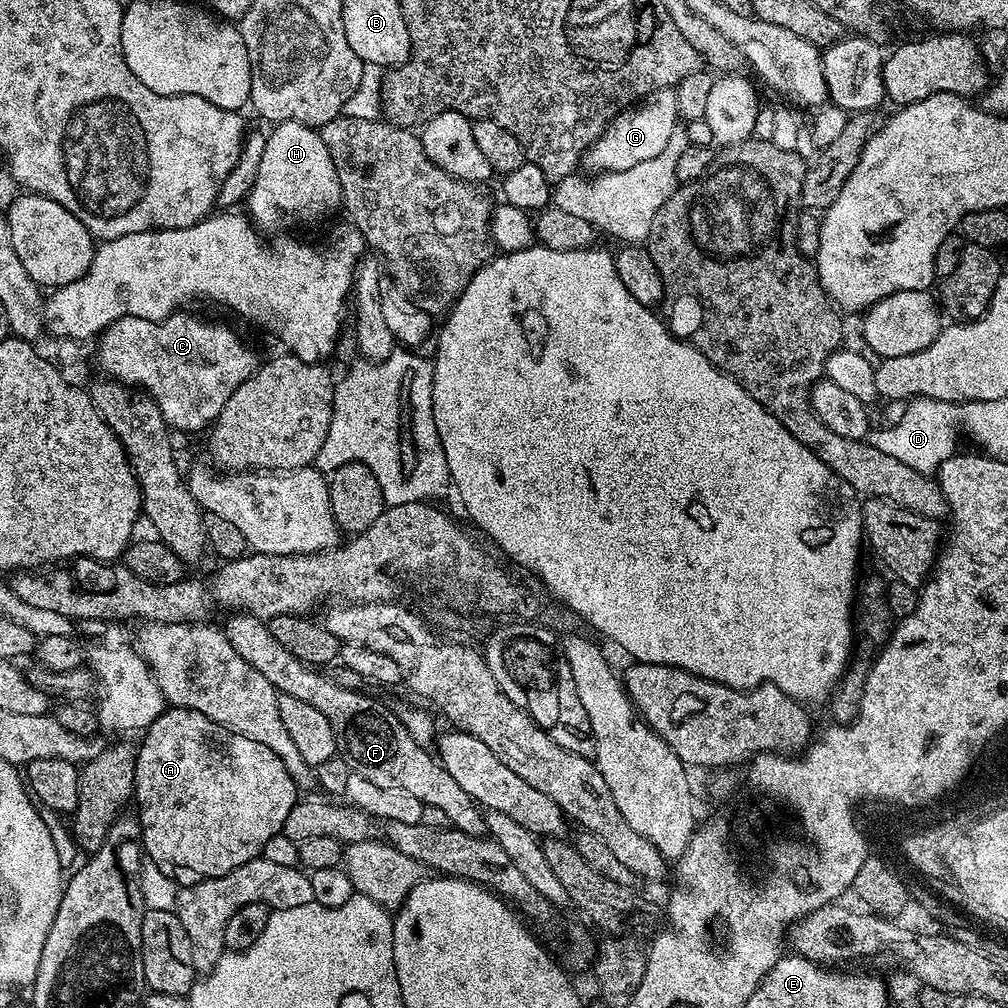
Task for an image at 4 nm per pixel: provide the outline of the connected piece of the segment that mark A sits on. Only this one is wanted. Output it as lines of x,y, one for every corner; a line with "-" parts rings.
171,706
165,707
164,713
143,733
142,739
144,741
136,748
134,808
136,804
137,810
135,809
135,811
138,813
140,822
140,840
142,845
144,844
144,852
148,855
147,859
154,866
158,866
158,870
162,870
162,874
166,874
166,878
175,880
177,885
183,886
196,884
199,880
209,880
211,876
230,874
230,870
257,859
266,846
266,842
270,841
270,838
274,838
275,835
283,833
286,818
289,817
290,810
294,810
298,799
298,793
296,793
298,785
296,779
286,770
286,766
282,766
282,758
278,758
278,754
274,754
274,750
270,750
270,746
262,746
262,742
254,742
254,738
246,738
242,734
218,726
218,722
206,718
206,714
198,714
198,710
186,710

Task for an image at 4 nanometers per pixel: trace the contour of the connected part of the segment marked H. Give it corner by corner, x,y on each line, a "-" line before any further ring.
281,120
273,128
276,129
266,135
266,150
262,150
258,178
254,178
254,186
246,201
247,215
253,225
264,234
276,234
281,230
291,229
288,228
291,224
304,224
307,220
316,220
335,208
339,209
342,204
338,170
334,170
334,158
330,158
330,150
326,150
326,142
320,137
319,131
309,124
299,124
293,120

